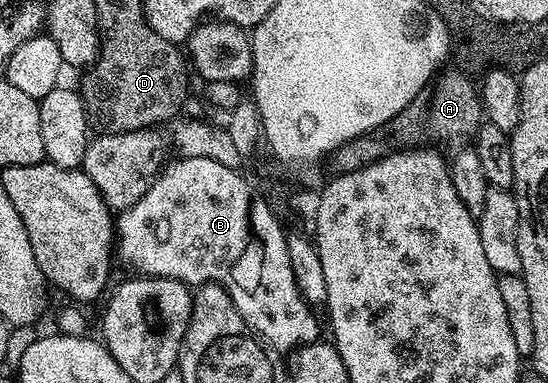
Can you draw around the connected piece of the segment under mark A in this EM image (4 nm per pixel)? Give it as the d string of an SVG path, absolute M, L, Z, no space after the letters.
M443 68L425 89L421 89L416 95L416 99L412 99L412 103L408 103L408 107L404 107L404 111L400 111L391 121L384 123L379 129L373 129L370 133L360 135L356 140L348 142L337 150L337 172L351 173L357 169L363 169L376 163L382 157L387 157L390 153L397 153L399 149L416 149L426 146L443 147L442 145L448 144L449 141L458 141L454 143L469 142L477 134L478 127L483 124L483 121L482 102L475 82L473 85L458 69Z

